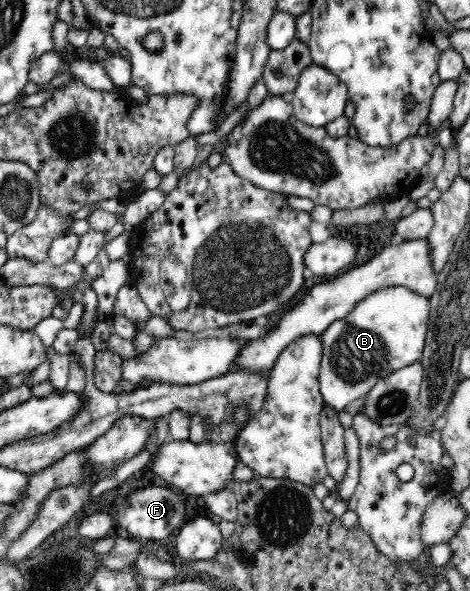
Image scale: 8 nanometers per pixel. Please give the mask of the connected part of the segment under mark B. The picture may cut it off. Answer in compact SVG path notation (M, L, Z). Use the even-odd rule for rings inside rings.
M399 285L365 295L345 317L328 325L320 334L323 353L321 353L318 379L325 403L340 412L351 401L369 393L369 389L385 375L417 362L426 344L431 310L430 297L419 295L412 289Z

